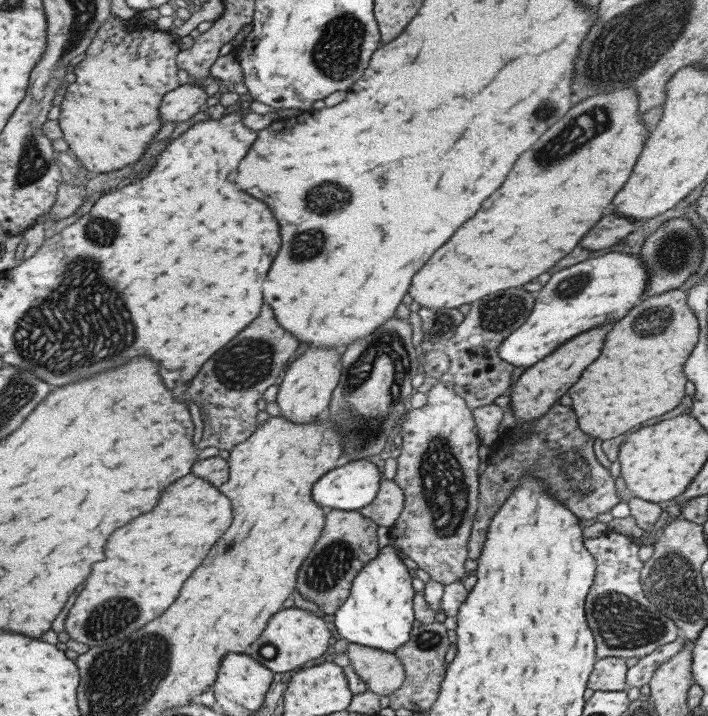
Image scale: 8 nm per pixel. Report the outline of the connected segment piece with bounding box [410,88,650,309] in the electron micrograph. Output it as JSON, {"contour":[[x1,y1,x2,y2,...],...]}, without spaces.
{"contour":[[634,88,596,94,576,104,534,144,534,148,526,150,516,160,502,188,482,204,482,210,458,228,450,242,434,252,426,266,414,276,410,296,422,307,458,308,488,294,522,286,548,272,558,260,572,252,586,232,602,218,606,206,612,204,616,192,626,184,648,134,638,112,638,94]]}

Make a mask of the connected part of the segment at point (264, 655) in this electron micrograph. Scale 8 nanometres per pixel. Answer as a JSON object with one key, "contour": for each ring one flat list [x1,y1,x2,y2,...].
{"contour":[[298,607,280,609,273,614,261,635,245,650,262,666,274,673,300,670,306,662,320,658,330,644,330,628,316,613]]}

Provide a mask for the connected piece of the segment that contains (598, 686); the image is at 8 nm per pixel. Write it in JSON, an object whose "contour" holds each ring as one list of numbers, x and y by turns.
{"contour":[[608,657,596,661,594,670,590,673,587,687,594,691,622,691,626,686,626,659]]}

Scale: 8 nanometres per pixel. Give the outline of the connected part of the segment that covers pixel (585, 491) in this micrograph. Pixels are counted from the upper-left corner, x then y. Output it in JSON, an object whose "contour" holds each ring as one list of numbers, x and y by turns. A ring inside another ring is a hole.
{"contour":[[553,404,552,408,536,420,517,420,517,426,499,438,491,447,491,464,479,476,478,508,472,526,472,536,468,540,468,557,478,560,482,556,482,547,490,521,517,487,524,475,532,475,543,480,549,492,558,502,565,504,580,520,590,520,603,512,610,512,621,500,610,471,600,465,592,449,592,436,584,434,578,428,574,410,568,406],[515,429,530,431,532,435,517,442]]}

